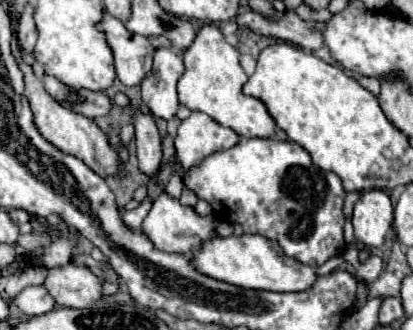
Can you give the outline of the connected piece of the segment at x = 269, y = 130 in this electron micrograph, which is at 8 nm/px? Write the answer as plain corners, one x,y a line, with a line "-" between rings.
204,25
182,59
186,63
186,71
178,81
178,97
182,105
186,105
190,111
210,115
224,127
234,129
240,137
274,137
276,121
260,99
246,97
242,93
242,85
248,81
248,75
238,63
238,51
224,41
216,25

